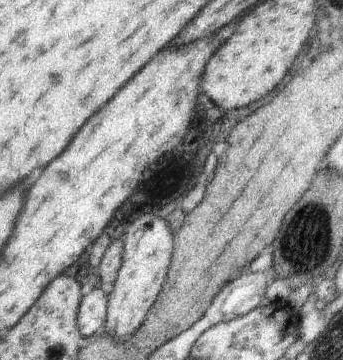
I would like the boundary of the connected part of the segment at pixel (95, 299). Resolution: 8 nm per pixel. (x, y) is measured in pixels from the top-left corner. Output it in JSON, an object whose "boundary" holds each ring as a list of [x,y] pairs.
{"boundary":[[[93,288],[82,295],[77,311],[77,331],[82,337],[90,337],[106,323],[108,295],[101,288]]]}

